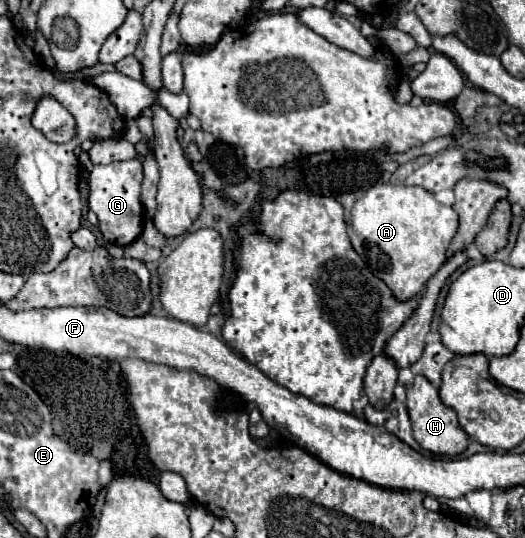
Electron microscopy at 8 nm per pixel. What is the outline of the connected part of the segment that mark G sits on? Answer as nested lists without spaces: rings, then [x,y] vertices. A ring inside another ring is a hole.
[[[140,160],[94,166],[90,174],[90,210],[96,212],[98,216],[98,228],[104,240],[118,246],[128,246],[142,234],[142,220],[144,220],[144,208],[140,202],[142,180],[144,174]]]

